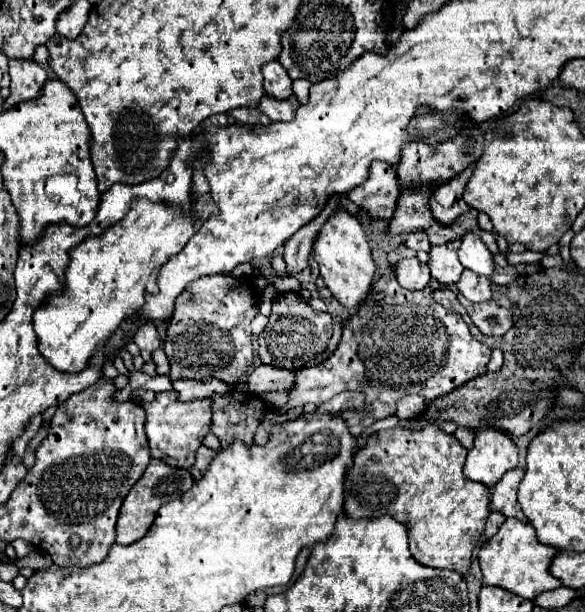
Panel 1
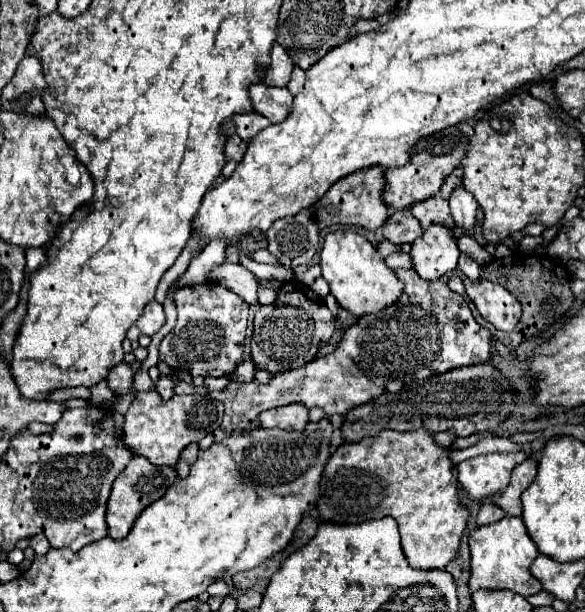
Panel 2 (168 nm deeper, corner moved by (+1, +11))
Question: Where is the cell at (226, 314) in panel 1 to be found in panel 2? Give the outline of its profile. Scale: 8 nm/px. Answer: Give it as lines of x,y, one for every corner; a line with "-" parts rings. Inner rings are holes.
217,282
179,288
175,294
179,312
175,328
161,340
159,358
173,370
189,370
191,376
225,376
237,368
243,356
249,304

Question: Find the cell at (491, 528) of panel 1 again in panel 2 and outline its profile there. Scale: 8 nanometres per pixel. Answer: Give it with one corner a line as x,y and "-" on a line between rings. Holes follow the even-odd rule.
483,504
481,510
479,510
479,516
477,516
477,524
483,526
483,524
493,524
497,520
501,520
505,516
505,512
495,506
495,504

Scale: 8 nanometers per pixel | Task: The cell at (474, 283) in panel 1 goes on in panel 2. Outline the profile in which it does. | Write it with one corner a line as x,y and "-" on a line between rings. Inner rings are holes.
461,254
461,256
459,256
459,270
461,270
471,282
479,282
479,280
481,280
481,278
479,278
481,266
479,266
473,258
469,258
467,254

